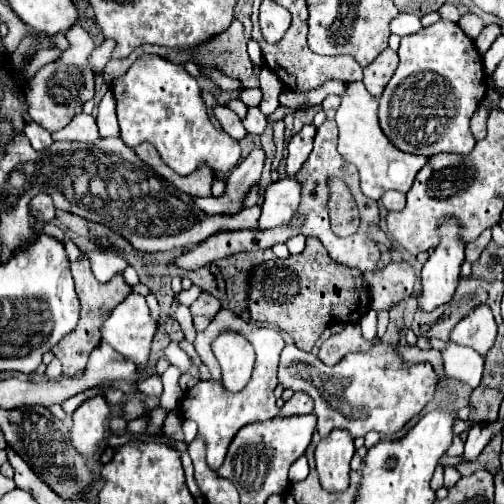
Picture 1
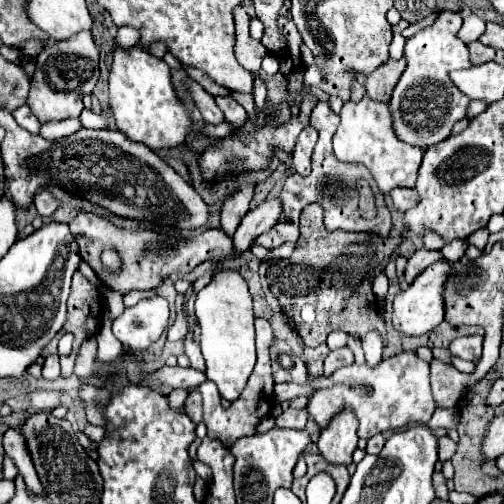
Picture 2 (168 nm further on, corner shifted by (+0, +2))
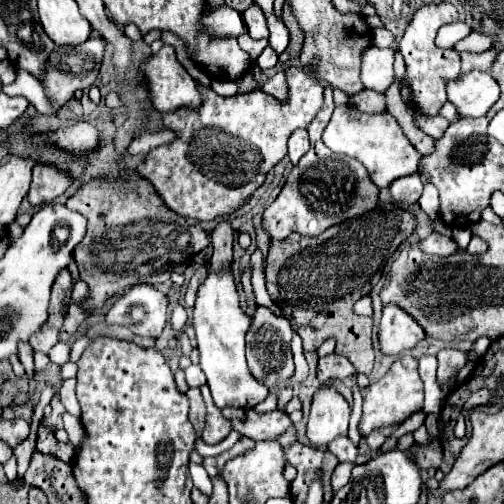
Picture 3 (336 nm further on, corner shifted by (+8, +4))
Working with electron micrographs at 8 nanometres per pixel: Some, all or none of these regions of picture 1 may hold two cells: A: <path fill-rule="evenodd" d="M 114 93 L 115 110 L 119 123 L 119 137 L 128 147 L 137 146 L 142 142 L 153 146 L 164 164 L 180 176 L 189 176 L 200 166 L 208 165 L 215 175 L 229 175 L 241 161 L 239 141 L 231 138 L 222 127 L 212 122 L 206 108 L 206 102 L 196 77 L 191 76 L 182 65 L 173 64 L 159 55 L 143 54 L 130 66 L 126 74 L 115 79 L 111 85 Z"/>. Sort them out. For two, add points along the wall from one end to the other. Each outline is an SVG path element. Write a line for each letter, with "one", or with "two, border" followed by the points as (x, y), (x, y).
A: one

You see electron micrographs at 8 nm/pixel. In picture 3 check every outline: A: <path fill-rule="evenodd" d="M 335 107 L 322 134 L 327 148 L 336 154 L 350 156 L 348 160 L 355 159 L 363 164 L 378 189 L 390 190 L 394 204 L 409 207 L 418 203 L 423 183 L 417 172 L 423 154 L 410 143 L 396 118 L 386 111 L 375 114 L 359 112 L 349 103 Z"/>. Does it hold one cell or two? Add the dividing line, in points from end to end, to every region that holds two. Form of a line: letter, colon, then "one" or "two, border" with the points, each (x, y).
A: two, border (417, 173), (404, 175), (387, 187)

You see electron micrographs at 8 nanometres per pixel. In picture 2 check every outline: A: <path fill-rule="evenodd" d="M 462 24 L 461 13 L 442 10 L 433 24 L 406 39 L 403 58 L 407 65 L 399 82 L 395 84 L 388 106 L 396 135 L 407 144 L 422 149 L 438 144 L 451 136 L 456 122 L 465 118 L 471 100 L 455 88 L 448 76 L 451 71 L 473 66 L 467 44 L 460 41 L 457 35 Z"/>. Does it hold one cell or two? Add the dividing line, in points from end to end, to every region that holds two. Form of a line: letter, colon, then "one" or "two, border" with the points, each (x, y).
A: one

